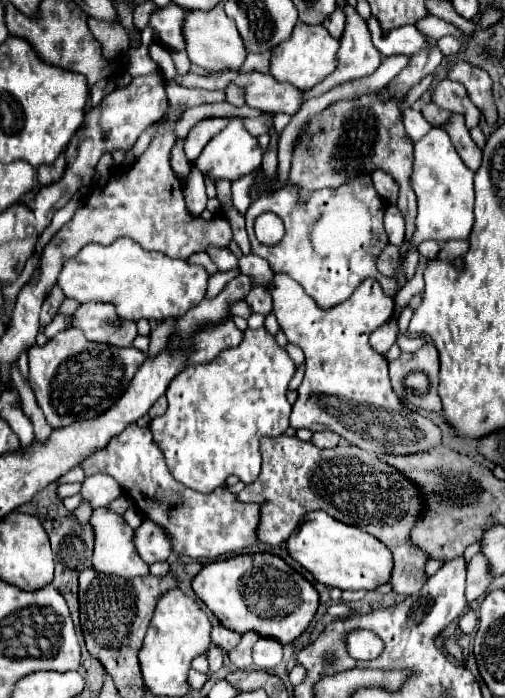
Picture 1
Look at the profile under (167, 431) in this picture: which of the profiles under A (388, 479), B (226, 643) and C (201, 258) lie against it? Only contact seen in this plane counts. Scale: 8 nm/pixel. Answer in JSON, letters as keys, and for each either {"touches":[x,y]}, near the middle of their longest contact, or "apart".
{"A":{"touches":[260,455]},"B":"apart","C":"apart"}

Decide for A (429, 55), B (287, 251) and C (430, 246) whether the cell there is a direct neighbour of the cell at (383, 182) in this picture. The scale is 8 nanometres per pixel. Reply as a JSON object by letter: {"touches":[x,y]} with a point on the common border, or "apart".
{"A":{"touches":[392,178]},"B":{"touches":[377,190]},"C":"apart"}

